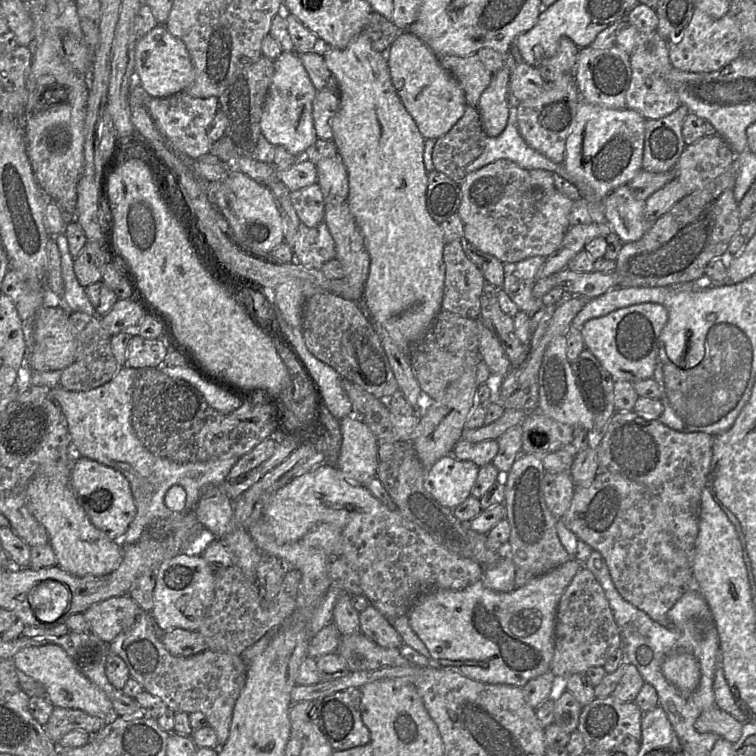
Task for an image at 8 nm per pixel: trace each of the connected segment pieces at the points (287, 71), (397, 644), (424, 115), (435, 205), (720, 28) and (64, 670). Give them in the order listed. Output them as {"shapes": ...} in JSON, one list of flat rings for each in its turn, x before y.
{"shapes":[[[282,52,273,61,274,74,263,105,261,134,274,146,282,146,297,157,304,157,305,150,317,139,313,122,313,101,317,90,298,54]],[[370,604,359,613,359,622,361,632,382,647,399,649,404,644,390,620]],[[401,31,390,46,387,62,393,85,407,112,425,139,445,135,463,116,467,106,457,79,439,62,438,56,418,37]],[[436,169,428,172,427,178,427,209,431,217,440,224,457,213,461,203,460,185]],[[699,9,694,10,683,31,669,41,669,59,672,66,685,72,715,72,730,64,742,53,743,39,737,22,727,14,714,19]],[[58,645,25,647,13,657,16,669,39,682,45,689,45,697,53,706,82,710,88,714,111,719,114,717,112,704,105,693,74,665,68,654]]]}

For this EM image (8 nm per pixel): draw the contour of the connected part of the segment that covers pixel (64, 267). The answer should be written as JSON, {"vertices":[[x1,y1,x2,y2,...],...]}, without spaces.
{"vertices":[[65,234,54,237,61,255,61,273,64,283,64,294,61,304,70,312,83,312,88,315,97,315,85,289,79,283,74,272,74,259,70,253,68,240]]}

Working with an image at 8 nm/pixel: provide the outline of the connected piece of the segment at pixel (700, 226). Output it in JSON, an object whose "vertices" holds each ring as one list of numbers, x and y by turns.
{"vertices":[[736,161,703,189,681,198,667,213,658,218,641,239,624,243,616,259,619,287,667,287,682,283,699,282,705,276,707,264,721,258,728,250,732,238,739,233,741,218,733,189,738,174]]}

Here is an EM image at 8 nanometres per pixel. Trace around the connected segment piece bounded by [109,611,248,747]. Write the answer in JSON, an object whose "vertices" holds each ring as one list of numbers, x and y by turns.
{"vertices":[[142,612,134,624,121,632,109,643,110,651,118,655,126,664,129,675,140,683,144,690,159,697,168,708,174,712,201,712,207,719,217,737,219,747,223,745,229,735,233,708,244,686,248,665,240,655,227,654,206,650,194,656,176,657,168,652,159,638,156,637,151,615]]}

